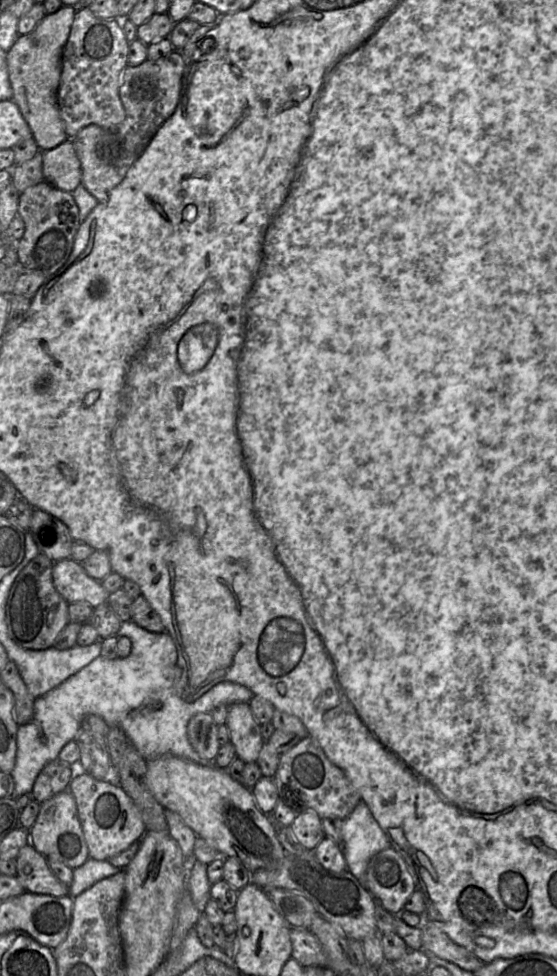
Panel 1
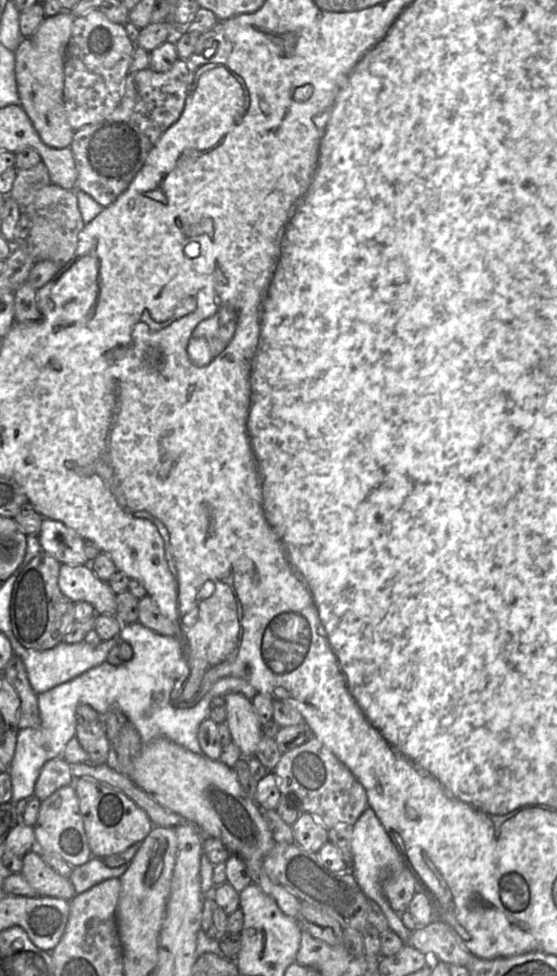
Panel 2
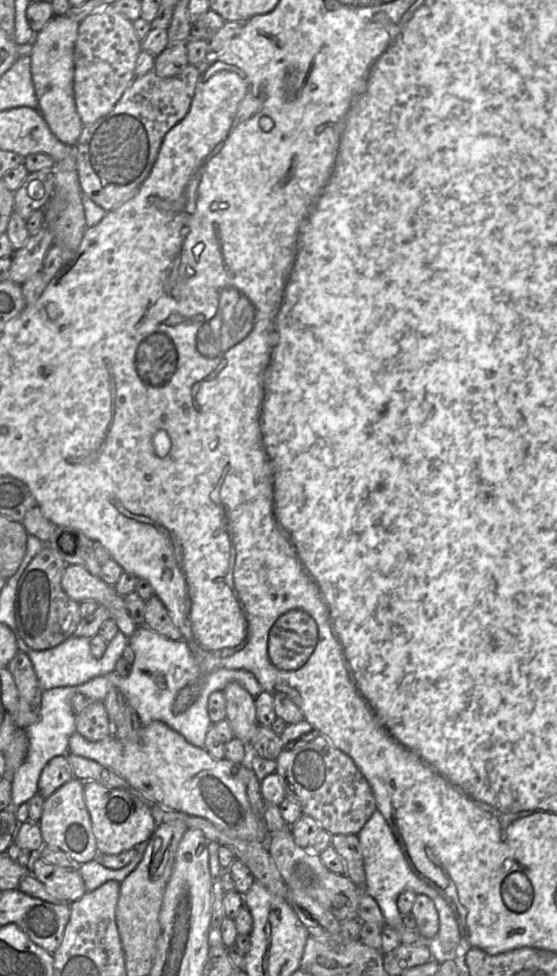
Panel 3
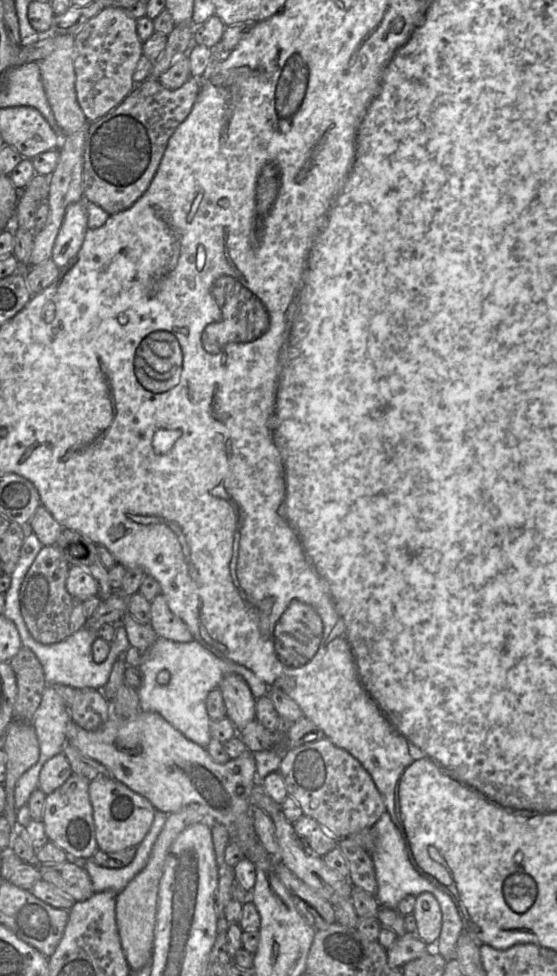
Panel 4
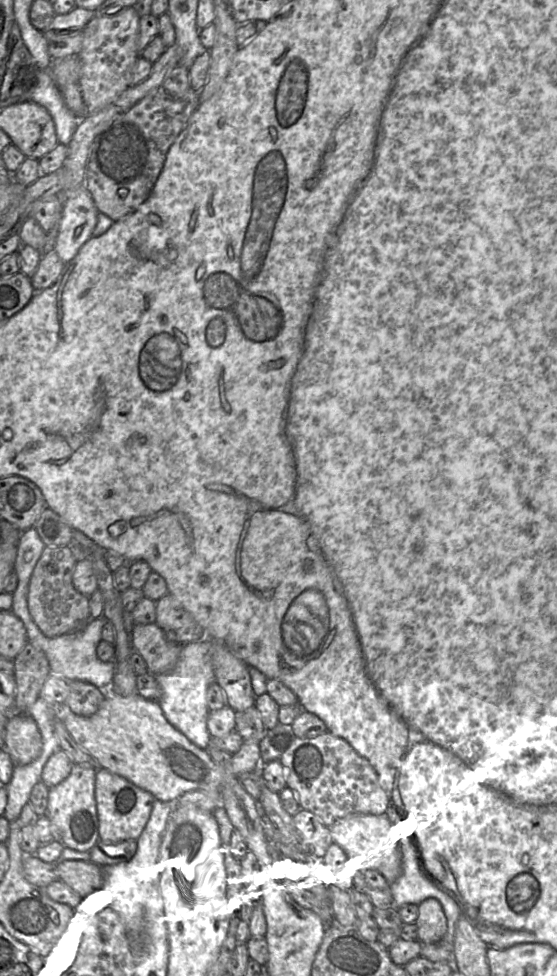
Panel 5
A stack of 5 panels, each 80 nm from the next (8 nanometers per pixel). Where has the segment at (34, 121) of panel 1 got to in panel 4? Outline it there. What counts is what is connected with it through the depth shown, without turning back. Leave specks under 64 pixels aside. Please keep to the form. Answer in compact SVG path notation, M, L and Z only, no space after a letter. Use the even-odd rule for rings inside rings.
M64 34L56 36L55 41L56 48L54 51L39 61L38 65L47 100L51 106L55 120L65 137L79 131L87 125L87 119L77 101L75 91L75 35Z

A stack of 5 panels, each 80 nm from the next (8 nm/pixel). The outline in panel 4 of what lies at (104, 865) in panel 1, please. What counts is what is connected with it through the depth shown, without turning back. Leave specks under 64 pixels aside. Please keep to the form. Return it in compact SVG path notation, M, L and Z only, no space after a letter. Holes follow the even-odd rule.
M156 810L154 821L150 830L140 844L136 847L133 860L125 867L113 869L102 867L92 859L83 865L93 886L94 893L112 890L121 892L127 884L146 866L152 847L161 832L168 814Z

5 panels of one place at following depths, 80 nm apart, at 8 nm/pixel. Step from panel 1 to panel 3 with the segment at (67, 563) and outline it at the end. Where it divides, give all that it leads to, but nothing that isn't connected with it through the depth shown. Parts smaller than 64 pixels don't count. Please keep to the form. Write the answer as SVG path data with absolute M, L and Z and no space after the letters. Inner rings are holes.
M66 565L61 586L68 597L75 602L96 601L105 607L111 615L119 630L129 638L137 625L130 617L114 586L105 583L100 577L92 575L87 569L79 565Z

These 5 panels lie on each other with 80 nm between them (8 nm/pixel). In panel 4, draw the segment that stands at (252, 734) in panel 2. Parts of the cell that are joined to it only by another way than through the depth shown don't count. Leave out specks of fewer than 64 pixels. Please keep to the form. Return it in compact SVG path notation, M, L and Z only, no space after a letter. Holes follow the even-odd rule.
M228 674L217 688L220 689L224 700L226 717L236 729L242 729L255 719L256 699L242 676Z

